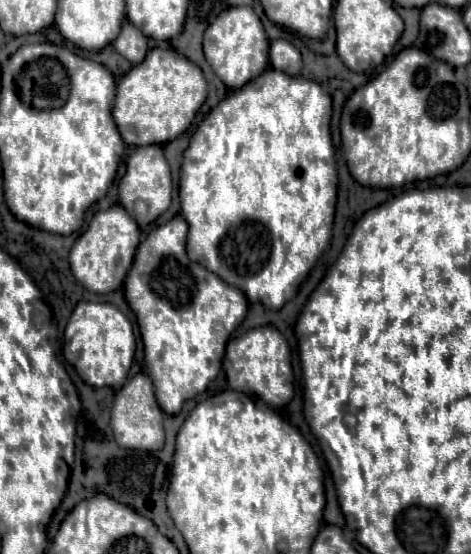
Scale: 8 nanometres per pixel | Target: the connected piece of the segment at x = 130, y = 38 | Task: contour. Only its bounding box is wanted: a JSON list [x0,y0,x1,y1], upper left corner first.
[113,22,147,64]

